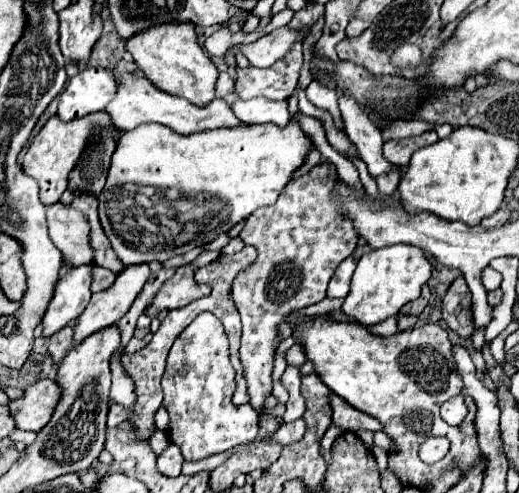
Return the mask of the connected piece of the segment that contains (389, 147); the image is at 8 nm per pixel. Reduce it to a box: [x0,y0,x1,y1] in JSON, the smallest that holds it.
[383,130,439,166]

